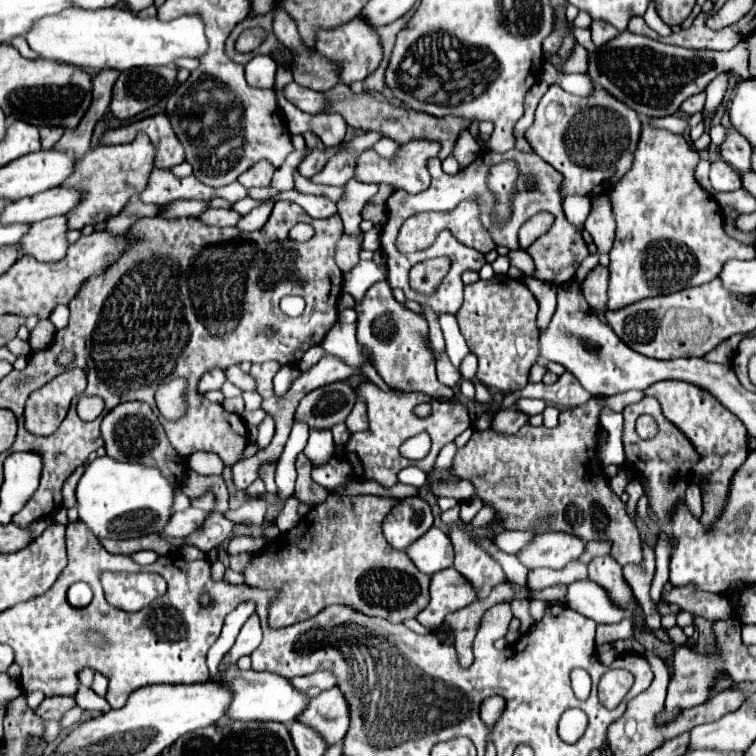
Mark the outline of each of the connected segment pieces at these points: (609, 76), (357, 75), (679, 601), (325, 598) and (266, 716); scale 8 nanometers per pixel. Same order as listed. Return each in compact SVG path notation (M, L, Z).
M630 30L618 34L614 40L598 46L588 54L588 76L596 88L610 92L624 102L638 116L670 116L678 112L680 104L702 92L718 74L736 72L748 78L748 44L740 42L728 52L714 50L686 50L664 44L648 36L632 34Z
M356 16L348 24L342 24L336 28L318 28L316 30L316 50L322 56L326 56L326 58L330 58L342 66L340 78L346 84L352 84L354 80L368 78L382 62L380 60L382 58L380 36L378 36L376 28L364 16Z
M694 584L685 587L674 587L667 595L662 596L662 601L668 604L677 604L682 610L692 614L700 614L710 622L724 620L732 616L730 602L720 594L704 594L695 590Z
M328 496L320 506L314 506L296 528L274 538L262 552L260 558L248 562L242 576L244 582L262 590L276 590L278 596L268 608L268 626L284 628L316 616L328 604L348 604L368 616L386 618L392 624L404 622L406 618L416 618L428 606L430 594L428 584L430 576L422 574L410 560L406 552L388 550L388 542L382 534L382 522L388 512L400 504L400 498L394 496L354 496L338 498Z
M236 666L232 672L222 672L222 682L234 692L234 700L228 710L228 718L234 720L274 720L274 722L294 722L298 714L304 712L310 704L310 696L306 692L300 692L290 680L272 674L272 672L254 672L254 670L238 670Z

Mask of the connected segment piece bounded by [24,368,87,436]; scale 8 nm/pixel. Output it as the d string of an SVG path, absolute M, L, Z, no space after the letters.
M72 368L72 370L62 372L60 376L56 376L54 380L50 380L48 384L44 384L40 390L34 390L30 394L30 398L26 400L26 408L24 408L24 424L26 424L26 430L30 434L34 434L34 436L50 436L50 434L54 434L56 428L60 426L60 422L64 420L64 416L66 416L66 412L70 408L72 398L84 394L86 386L86 371L80 368Z

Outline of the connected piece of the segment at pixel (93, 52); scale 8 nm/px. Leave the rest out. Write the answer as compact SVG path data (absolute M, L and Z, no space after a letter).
M68 8L56 16L48 16L26 34L28 46L56 62L74 64L80 68L116 68L130 70L136 66L164 66L178 58L200 58L208 50L204 22L200 16L180 16L170 22L158 18L140 18L130 8Z

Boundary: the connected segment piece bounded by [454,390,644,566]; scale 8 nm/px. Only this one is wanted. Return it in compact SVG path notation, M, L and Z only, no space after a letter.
M628 390L608 398L590 398L586 404L568 408L560 412L560 422L556 428L546 426L530 426L526 424L516 434L502 434L492 428L478 430L464 448L458 450L454 458L454 474L470 478L476 484L476 496L482 498L483 504L490 504L498 514L498 522L506 530L536 530L544 532L568 532L580 536L584 542L588 540L612 540L612 556L622 564L642 564L642 542L638 528L630 514L626 512L626 504L618 494L610 488L610 482L602 470L598 460L598 436L600 436L600 412L610 408L614 412L624 410L628 404L640 402L644 398L642 390Z

